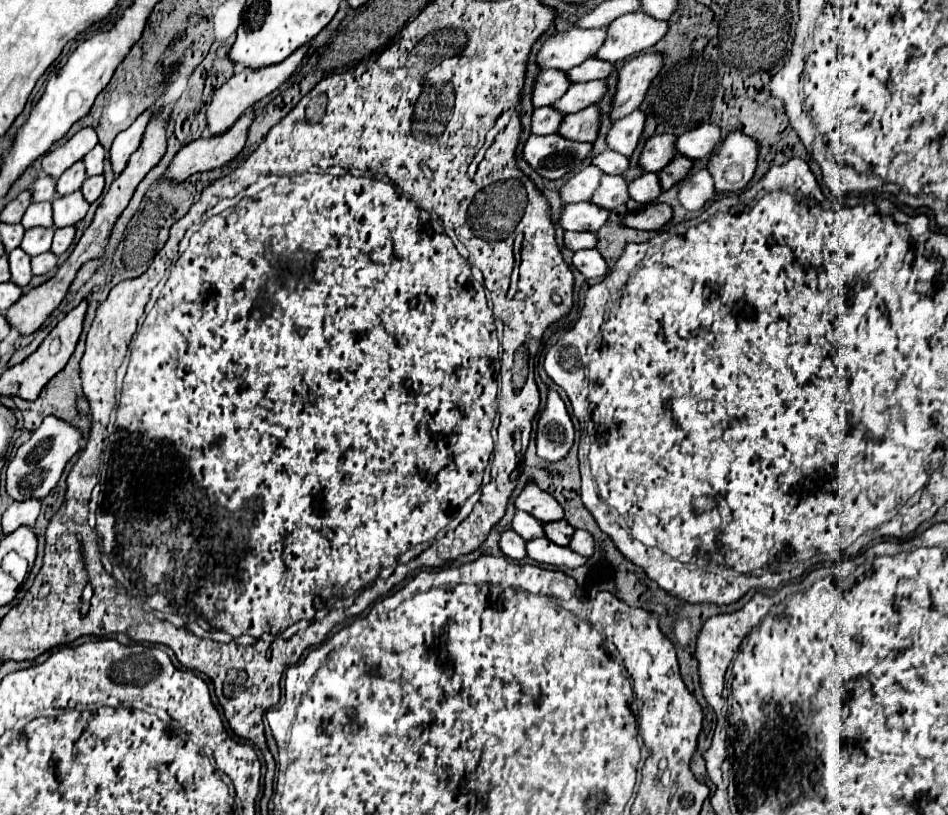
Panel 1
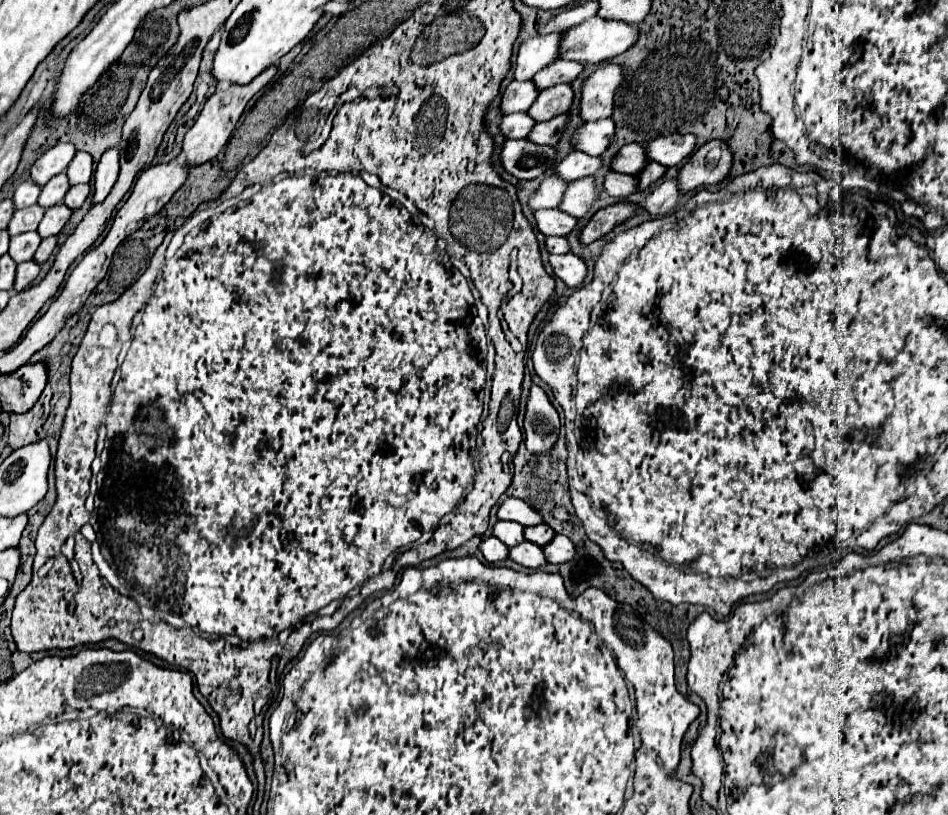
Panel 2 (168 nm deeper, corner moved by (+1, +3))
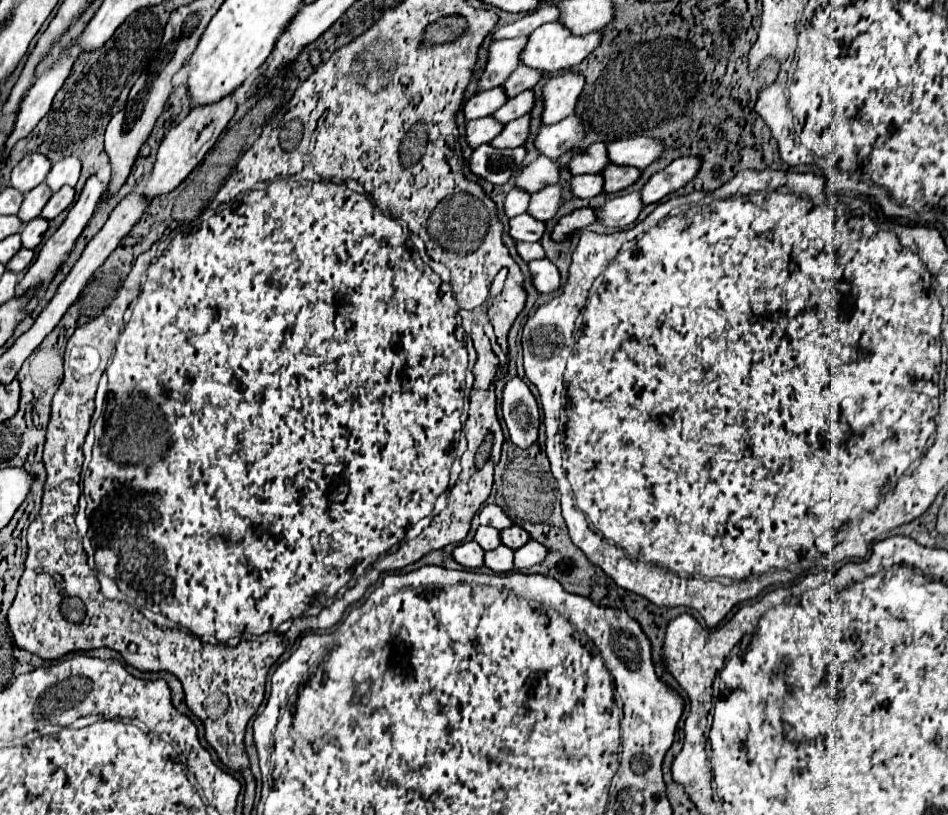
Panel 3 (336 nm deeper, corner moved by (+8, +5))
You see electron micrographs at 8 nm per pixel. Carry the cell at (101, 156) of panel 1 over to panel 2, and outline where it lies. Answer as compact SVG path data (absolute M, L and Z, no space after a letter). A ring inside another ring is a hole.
M77 152L73 156L73 160L69 162L67 166L67 178L69 178L69 184L75 186L75 184L85 184L89 182L93 176L93 160L87 152Z

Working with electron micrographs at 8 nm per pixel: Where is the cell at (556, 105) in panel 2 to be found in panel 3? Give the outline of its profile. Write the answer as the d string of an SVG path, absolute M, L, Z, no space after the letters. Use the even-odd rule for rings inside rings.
M526 90L514 98L510 98L500 110L494 112L494 118L498 118L500 122L510 122L514 118L520 118L520 116L526 116L528 112L532 112L536 104L536 96L534 96L534 90Z

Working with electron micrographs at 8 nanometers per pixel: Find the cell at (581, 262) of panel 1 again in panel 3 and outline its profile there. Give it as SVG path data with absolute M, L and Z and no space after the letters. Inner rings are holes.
M548 258L532 260L530 262L530 272L534 276L534 286L536 286L538 292L556 292L560 288L558 268Z

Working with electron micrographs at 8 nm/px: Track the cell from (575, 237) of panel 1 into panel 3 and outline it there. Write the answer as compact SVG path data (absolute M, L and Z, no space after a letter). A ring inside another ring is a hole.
M518 242L516 248L518 248L518 254L520 254L526 262L530 262L530 260L534 260L534 258L544 258L544 256L546 256L546 252L544 252L544 248L542 248L540 242Z

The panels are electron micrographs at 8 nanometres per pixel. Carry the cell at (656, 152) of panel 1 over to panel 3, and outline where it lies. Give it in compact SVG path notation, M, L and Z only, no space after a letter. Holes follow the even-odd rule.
M598 142L588 146L580 156L576 156L570 162L570 170L572 174L600 174L606 166L610 164L610 160L606 158L606 144Z

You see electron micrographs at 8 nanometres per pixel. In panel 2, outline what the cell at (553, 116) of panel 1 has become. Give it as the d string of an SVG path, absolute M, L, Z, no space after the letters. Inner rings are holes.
M517 112L517 114L507 114L501 118L499 130L505 138L525 138L529 134L529 128L533 128L535 120L529 118L527 112Z

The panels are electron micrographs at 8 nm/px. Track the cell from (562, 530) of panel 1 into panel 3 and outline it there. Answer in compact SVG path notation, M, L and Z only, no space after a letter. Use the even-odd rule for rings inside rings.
M510 526L510 528L502 530L502 544L512 550L522 548L528 540L530 540L530 534L526 534L526 530L522 530L520 526Z

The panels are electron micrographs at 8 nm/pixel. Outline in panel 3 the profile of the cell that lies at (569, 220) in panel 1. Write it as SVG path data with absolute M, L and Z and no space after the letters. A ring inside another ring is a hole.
M520 214L510 220L510 236L518 242L538 242L546 230L546 222L538 222L532 214Z

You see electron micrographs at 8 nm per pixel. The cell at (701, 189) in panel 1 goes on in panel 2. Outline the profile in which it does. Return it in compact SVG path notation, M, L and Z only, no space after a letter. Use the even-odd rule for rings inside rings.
M673 178L663 180L657 188L653 188L649 192L645 202L641 202L641 208L643 208L643 212L647 212L651 216L663 216L663 214L669 214L671 210L675 210L679 198L681 198L681 194L677 194L677 184L673 184Z

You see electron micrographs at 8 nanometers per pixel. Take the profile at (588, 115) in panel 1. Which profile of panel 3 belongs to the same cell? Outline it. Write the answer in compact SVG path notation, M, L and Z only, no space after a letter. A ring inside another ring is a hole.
M522 116L518 120L508 122L502 134L496 136L490 144L498 148L518 148L518 146L524 146L528 134L530 134L530 116Z

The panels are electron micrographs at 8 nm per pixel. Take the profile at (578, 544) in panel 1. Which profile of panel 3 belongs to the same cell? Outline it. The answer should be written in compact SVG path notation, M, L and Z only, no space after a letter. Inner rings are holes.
M530 540L528 544L524 544L524 546L514 554L514 566L516 566L518 570L532 568L534 564L540 564L540 562L546 558L546 554L548 554L546 546L542 546L540 542Z

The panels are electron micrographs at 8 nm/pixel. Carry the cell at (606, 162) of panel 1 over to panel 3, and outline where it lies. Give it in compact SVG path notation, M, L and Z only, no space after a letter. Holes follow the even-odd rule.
M538 156L536 162L528 164L516 178L516 186L526 192L538 192L550 184L556 184L560 180L560 170L556 160L550 160L546 156Z

